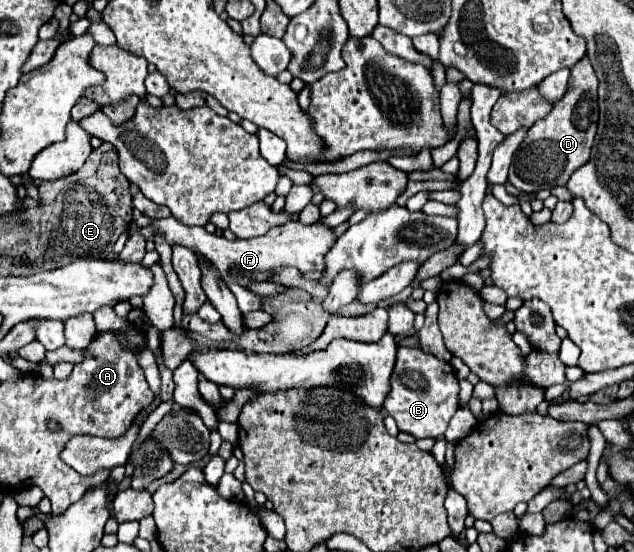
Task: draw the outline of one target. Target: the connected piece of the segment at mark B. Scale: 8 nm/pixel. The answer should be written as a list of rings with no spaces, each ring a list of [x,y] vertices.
[[[398,348],[398,358],[392,374],[390,398],[384,402],[384,412],[390,414],[402,432],[414,438],[440,438],[444,436],[450,418],[460,408],[460,384],[448,362],[420,350]]]

